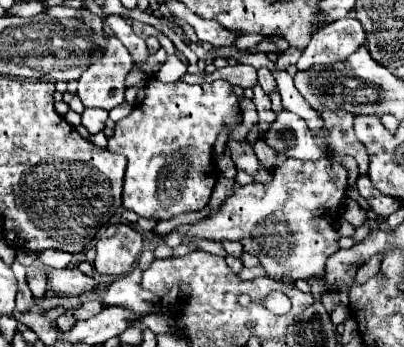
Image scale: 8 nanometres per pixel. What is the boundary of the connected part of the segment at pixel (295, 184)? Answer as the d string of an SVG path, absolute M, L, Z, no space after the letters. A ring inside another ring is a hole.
M320 113L322 119L326 121L326 129L328 129L328 139L330 145L324 145L322 139L316 139L326 155L318 161L294 161L288 159L284 165L276 167L272 171L272 181L268 183L248 183L248 185L240 185L238 181L234 183L232 195L226 197L226 201L222 203L222 207L218 211L214 211L208 219L196 223L196 225L180 225L176 227L178 233L188 235L188 237L200 237L200 239L208 239L208 241L238 241L242 243L244 251L250 255L256 255L260 265L264 267L266 275L274 281L298 281L298 279L306 279L310 285L310 293L316 301L320 301L324 291L336 291L336 285L330 285L324 279L326 273L326 261L330 255L334 255L340 247L338 247L338 219L340 219L340 209L342 209L342 201L344 201L344 191L346 191L346 169L340 165L340 155L352 155L358 165L360 165L360 173L368 171L368 157L366 157L366 149L362 149L360 141L354 137L354 115L350 113Z

